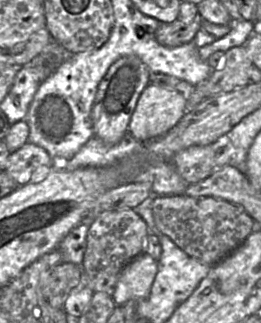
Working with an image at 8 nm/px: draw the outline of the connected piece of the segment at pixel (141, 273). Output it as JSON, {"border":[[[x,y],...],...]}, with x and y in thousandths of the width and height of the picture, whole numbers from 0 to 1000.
{"border":[[[556,780],[521,793],[467,833],[425,913],[437,938],[471,947],[490,929],[563,926],[605,842],[605,811]]]}

